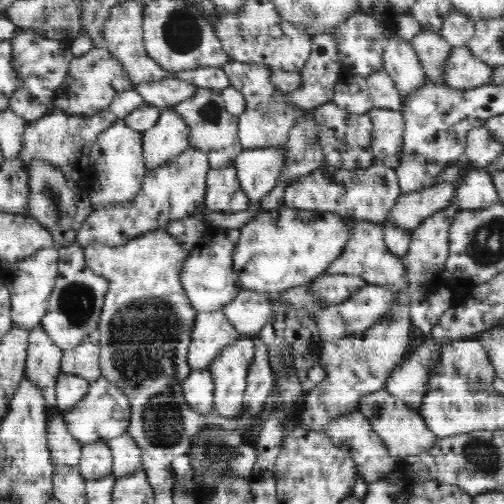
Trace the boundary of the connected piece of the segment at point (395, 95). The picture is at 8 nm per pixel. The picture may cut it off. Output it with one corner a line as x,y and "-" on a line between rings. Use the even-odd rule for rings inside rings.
382,69
372,72
366,80
374,107
388,110
398,110
402,107
403,100
387,71

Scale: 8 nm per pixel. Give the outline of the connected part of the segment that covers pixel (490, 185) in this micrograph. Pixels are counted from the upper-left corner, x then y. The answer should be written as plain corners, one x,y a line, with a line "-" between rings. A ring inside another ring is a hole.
486,168
468,170
457,186
454,200
459,210
484,209
494,204
499,196
491,173

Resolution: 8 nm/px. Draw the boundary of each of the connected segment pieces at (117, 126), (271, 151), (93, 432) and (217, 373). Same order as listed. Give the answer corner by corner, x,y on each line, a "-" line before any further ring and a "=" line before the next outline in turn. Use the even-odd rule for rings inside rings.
118,119
110,128
100,133
96,144
90,150
91,178
84,187
94,209
109,205
120,205
131,202
139,194
142,180
147,175
144,165
142,133
126,126
123,119
=
284,145
243,150
234,165
240,189
248,195
250,204
260,202
278,182
286,160
=
103,376
91,382
84,398
77,402
76,406
63,413
69,434
80,441
82,445
95,442
106,443
111,438
124,434
129,427
130,416
130,401
127,396
=
240,336
238,339
224,348
207,368
214,379
212,413
216,415
236,417
245,410
243,396
256,346
254,336

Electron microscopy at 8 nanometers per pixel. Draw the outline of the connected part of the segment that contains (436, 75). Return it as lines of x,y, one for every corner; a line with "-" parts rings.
420,30
410,44
420,59
426,79
430,82
444,83
444,64
453,46
431,30

